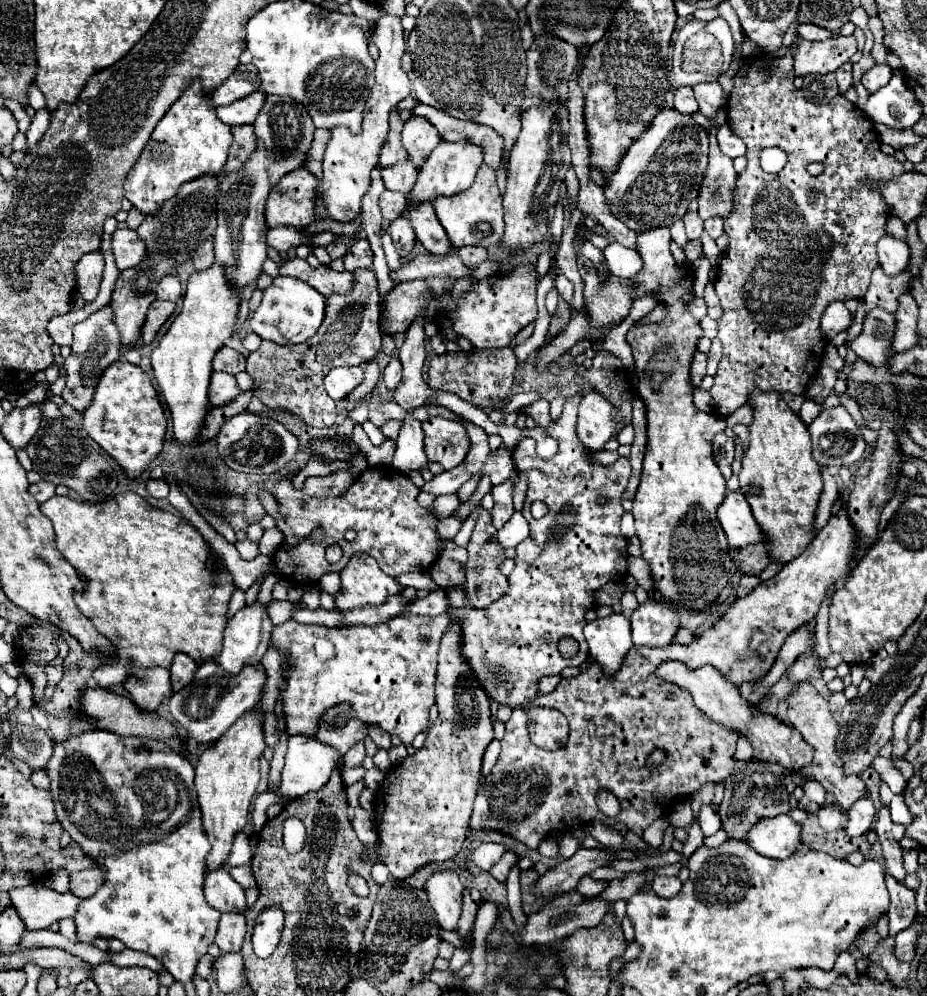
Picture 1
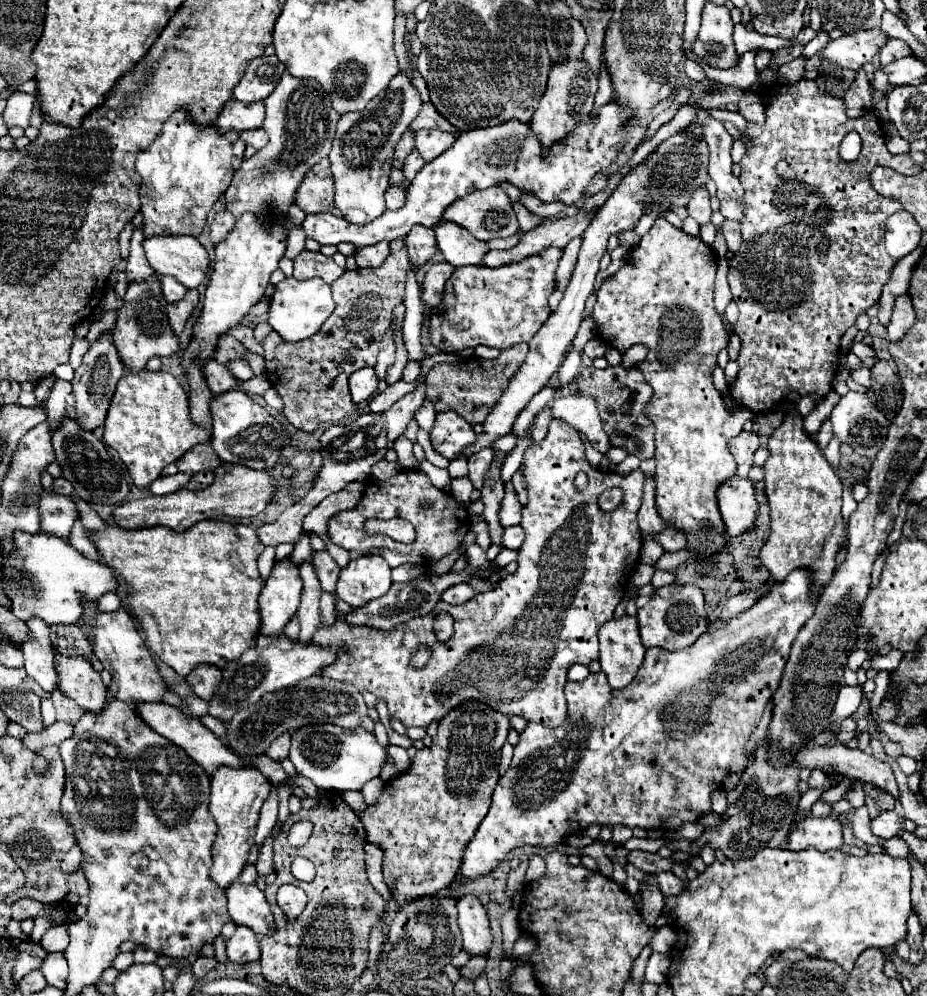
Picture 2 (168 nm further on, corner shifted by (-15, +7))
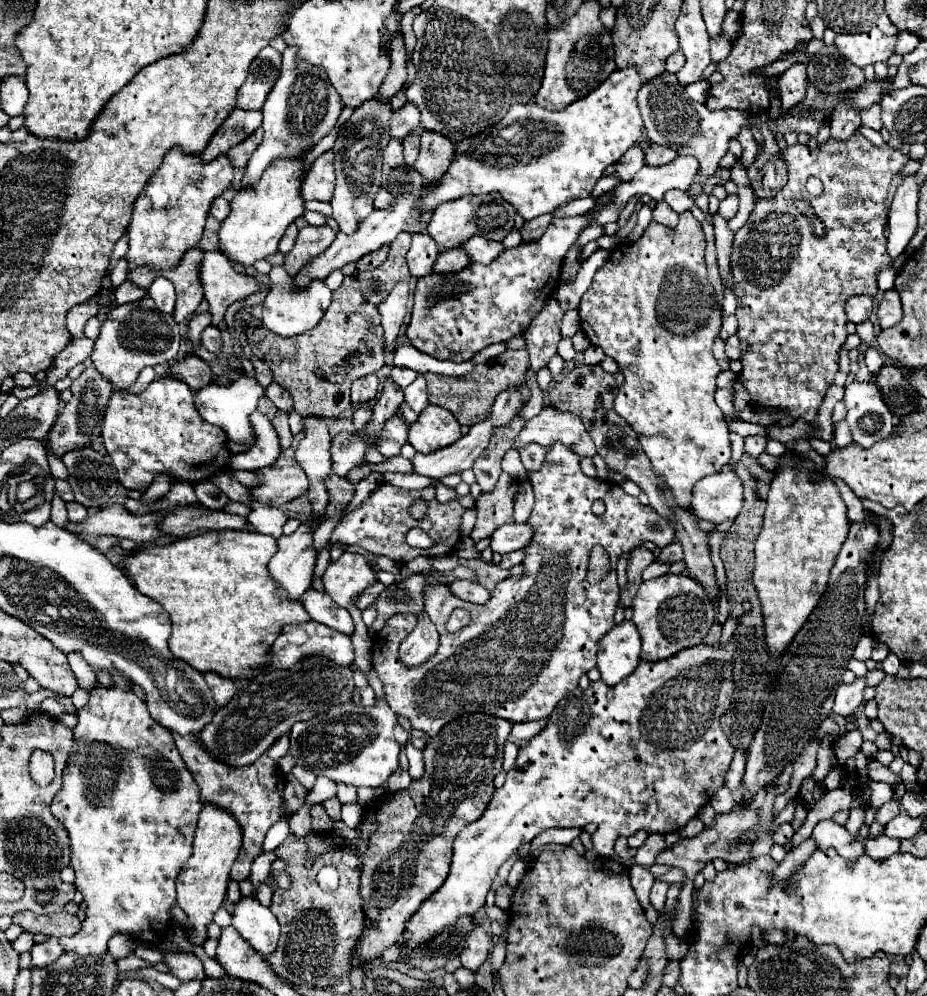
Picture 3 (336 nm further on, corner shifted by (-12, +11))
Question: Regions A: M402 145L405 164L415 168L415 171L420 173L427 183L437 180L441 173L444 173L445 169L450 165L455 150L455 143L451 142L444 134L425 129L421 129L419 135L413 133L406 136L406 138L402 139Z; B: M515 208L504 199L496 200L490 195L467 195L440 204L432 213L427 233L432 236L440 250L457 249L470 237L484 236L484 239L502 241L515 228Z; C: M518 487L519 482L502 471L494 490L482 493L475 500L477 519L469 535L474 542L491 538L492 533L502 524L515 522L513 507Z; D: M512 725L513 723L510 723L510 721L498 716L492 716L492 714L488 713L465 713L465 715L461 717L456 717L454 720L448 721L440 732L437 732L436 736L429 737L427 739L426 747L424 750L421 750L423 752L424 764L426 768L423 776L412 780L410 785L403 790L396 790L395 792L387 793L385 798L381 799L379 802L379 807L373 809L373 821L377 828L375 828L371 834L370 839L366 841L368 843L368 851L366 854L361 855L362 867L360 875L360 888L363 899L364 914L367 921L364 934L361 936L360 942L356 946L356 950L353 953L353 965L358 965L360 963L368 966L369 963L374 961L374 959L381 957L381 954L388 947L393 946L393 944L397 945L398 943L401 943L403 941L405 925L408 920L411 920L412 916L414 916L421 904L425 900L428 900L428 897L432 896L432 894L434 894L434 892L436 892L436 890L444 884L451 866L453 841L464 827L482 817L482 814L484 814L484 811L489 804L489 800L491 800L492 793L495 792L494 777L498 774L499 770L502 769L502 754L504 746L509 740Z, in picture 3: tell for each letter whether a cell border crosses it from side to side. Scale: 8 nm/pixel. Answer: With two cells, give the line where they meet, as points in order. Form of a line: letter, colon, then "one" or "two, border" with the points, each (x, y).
A: two, border (419, 135), (419, 150), (413, 166)
B: one
C: one
D: one

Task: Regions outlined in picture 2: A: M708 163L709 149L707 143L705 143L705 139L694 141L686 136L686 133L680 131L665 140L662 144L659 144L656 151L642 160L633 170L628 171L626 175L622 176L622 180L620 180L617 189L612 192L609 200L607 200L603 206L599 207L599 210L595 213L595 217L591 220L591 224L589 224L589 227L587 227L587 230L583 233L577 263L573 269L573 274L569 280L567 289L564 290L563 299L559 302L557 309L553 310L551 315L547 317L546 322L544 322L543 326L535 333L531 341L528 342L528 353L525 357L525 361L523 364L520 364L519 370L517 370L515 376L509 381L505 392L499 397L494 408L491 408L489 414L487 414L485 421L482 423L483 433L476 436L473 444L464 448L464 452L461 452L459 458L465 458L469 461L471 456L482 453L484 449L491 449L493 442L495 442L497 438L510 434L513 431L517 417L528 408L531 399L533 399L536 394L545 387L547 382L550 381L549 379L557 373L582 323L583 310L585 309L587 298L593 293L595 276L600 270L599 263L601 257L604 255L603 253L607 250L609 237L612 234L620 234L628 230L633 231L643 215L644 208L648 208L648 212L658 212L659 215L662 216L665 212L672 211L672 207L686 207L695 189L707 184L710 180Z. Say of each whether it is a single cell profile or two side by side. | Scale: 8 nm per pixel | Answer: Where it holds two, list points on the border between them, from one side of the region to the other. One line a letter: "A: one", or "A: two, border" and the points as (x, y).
A: one

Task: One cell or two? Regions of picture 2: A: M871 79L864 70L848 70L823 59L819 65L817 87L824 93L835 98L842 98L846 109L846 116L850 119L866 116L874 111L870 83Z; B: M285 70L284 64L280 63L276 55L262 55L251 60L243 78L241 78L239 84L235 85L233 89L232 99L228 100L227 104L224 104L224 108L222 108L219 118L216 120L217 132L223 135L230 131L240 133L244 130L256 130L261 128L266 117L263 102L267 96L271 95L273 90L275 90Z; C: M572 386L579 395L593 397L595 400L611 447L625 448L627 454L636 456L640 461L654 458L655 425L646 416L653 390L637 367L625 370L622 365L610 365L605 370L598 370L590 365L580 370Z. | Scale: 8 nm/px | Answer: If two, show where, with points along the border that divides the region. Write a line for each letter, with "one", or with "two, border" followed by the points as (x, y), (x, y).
A: two, border (856, 71), (850, 86), (842, 95), (843, 98)
B: two, border (232, 99), (245, 103), (262, 102)
C: one

